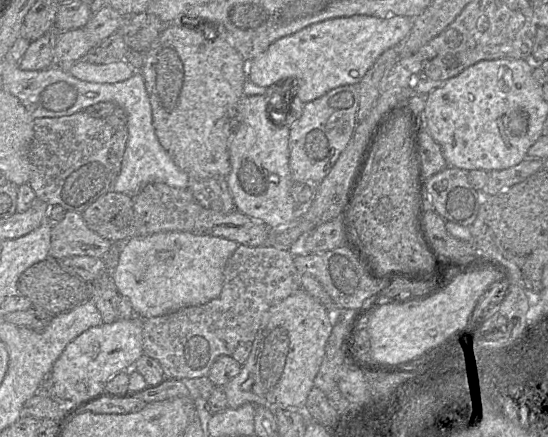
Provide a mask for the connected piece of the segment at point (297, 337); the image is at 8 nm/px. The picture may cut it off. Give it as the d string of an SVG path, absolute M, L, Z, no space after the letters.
M302 288L272 306L262 316L252 349L240 373L223 386L228 408L245 403L272 411L302 409L325 356L334 314Z

